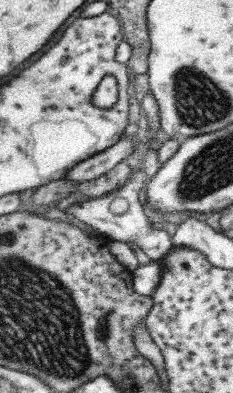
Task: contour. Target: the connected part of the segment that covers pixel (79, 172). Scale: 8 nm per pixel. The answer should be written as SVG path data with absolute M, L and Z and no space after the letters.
M123 137L120 138L118 144L114 144L112 148L94 154L92 158L80 162L78 166L74 166L68 174L66 180L74 180L76 182L91 181L102 176L104 173L112 170L117 164L126 160L132 152L134 152L135 142L133 138Z

